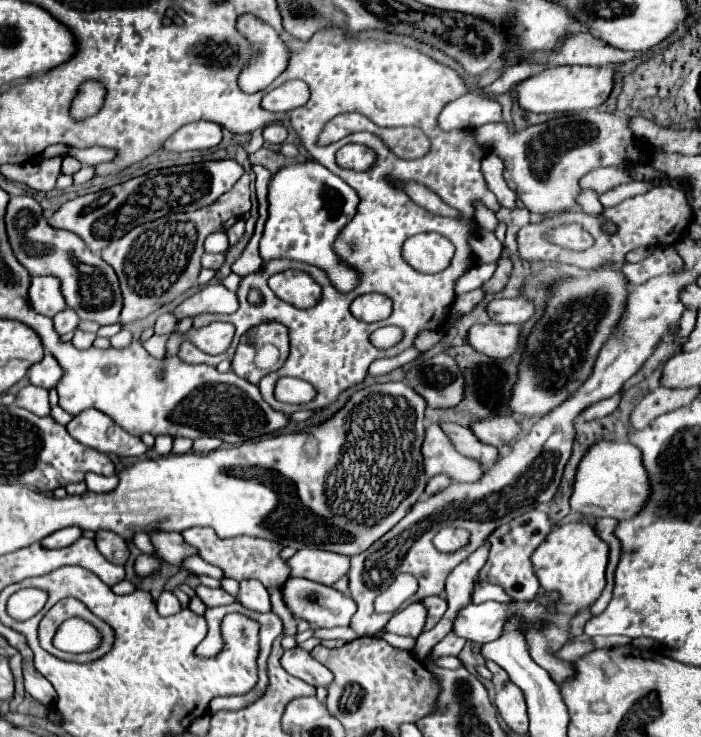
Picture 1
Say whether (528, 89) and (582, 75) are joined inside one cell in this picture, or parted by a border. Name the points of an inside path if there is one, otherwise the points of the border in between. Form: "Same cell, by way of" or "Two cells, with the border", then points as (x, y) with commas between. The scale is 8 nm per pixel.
Same cell, by way of (556, 93)

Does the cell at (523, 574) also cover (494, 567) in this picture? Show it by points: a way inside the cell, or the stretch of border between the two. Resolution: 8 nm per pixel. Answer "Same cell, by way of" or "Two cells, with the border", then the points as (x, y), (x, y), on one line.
Same cell, by way of (510, 558)

